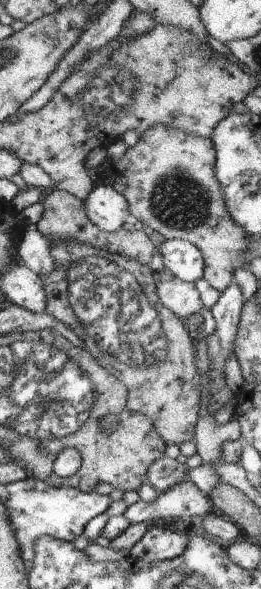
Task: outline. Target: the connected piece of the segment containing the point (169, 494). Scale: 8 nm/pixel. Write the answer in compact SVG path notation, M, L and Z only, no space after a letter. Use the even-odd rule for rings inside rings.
M183 480L169 490L158 494L158 498L153 502L137 502L126 506L123 516L129 520L130 524L153 521L174 521L184 516L211 516L217 513L206 494L199 490L191 480Z

